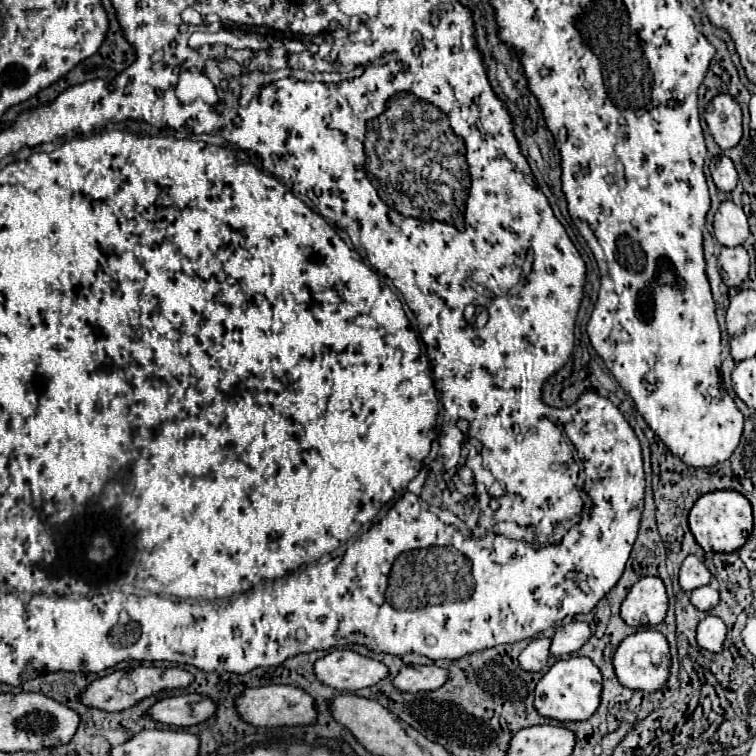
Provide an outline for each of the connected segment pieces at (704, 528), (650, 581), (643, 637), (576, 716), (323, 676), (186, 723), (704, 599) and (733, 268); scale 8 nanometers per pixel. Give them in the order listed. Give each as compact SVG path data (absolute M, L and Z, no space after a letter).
M717 490L701 496L689 512L689 528L697 544L707 552L735 552L739 550L753 528L751 504L745 496L735 490Z
M639 578L621 604L621 618L629 626L655 626L663 622L667 612L667 594L661 578Z
M641 630L641 632L627 636L619 644L619 648L613 656L615 676L617 676L619 684L623 684L625 688L631 688L631 690L647 690L647 692L659 690L669 678L669 664L671 664L669 644L667 644L665 636L657 630Z
M577 656L555 662L551 670L539 680L535 688L535 708L541 716L559 722L587 720L599 706L599 694L601 694L601 674L597 666L589 658Z
M333 650L319 658L313 670L321 684L347 692L373 686L389 674L385 664L365 658L353 650Z
M181 694L157 700L149 710L149 718L167 726L177 728L189 728L195 724L201 724L209 716L213 716L217 706L211 698L201 694Z
M701 586L701 588L695 588L691 592L691 604L697 608L697 610L703 610L703 612L709 612L711 608L715 608L719 602L719 592L711 586Z
M745 246L721 248L719 266L723 272L723 282L727 286L739 286L749 274L749 256Z

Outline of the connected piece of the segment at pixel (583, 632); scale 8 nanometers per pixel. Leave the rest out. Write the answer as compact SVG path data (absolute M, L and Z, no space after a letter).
M567 622L557 628L553 640L551 640L551 654L553 656L563 656L577 652L591 636L589 624L585 622Z

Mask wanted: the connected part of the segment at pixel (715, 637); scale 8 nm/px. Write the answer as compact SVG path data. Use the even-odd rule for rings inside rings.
M705 616L697 626L697 644L709 652L721 652L727 628L721 618Z

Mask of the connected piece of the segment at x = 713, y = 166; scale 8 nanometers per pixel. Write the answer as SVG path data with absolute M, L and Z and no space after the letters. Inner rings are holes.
M721 154L721 156L713 158L711 164L709 164L709 170L711 170L715 186L721 192L731 192L737 186L737 170L735 170L735 166L733 166L729 156Z

